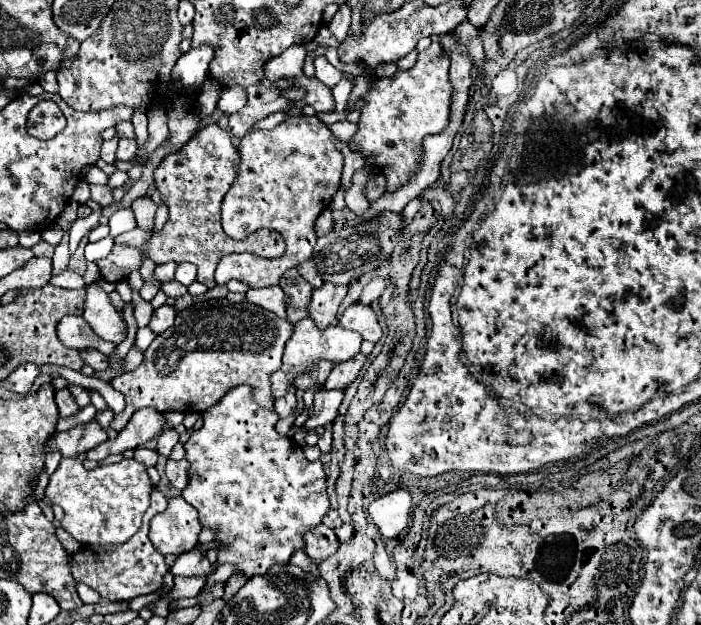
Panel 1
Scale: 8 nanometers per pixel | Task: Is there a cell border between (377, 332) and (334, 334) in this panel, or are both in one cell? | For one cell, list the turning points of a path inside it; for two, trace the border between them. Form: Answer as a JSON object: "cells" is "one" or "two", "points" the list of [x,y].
{"cells":"two","points":[[337,323],[341,325],[341,327],[344,327],[345,329],[356,331],[357,333],[359,333],[359,335],[363,336],[364,340]]}

